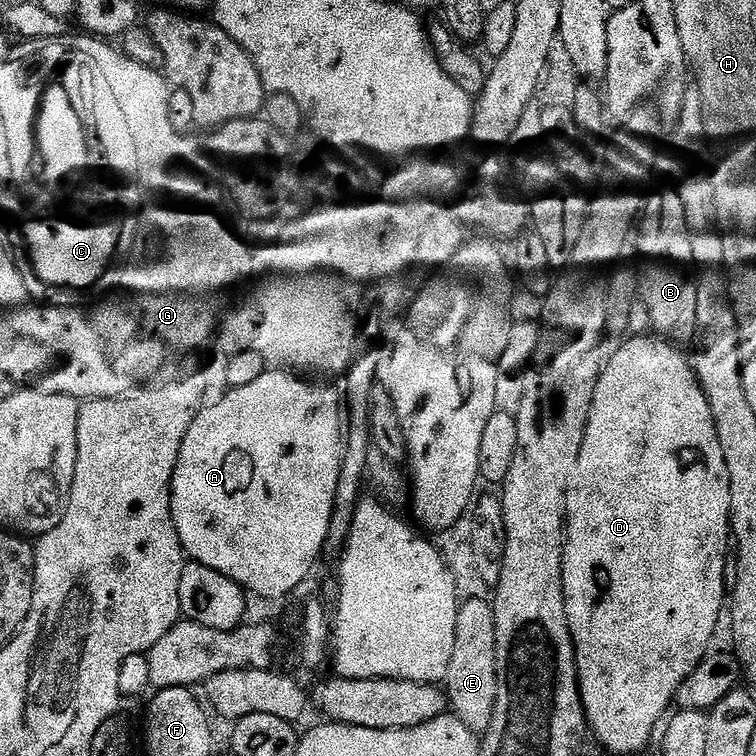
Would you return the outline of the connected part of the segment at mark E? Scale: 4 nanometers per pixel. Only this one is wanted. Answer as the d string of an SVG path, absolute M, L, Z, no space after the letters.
M487 599L461 603L454 630L454 654L446 677L446 695L451 715L477 734L487 732L494 722L494 706L498 698L496 669L496 610Z

